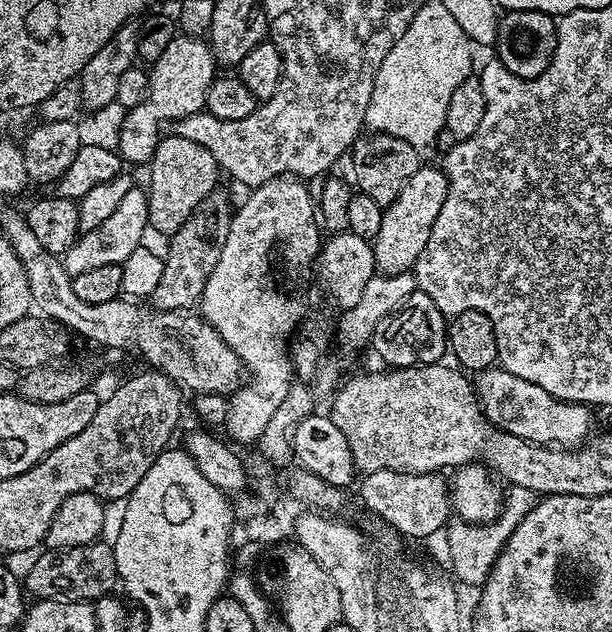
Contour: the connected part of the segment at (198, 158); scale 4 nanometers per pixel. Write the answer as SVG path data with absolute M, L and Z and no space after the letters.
M176 134L162 135L157 143L153 159L147 165L149 171L149 228L162 232L165 238L180 230L183 222L193 216L193 211L218 187L219 169L215 158L211 158L211 150L191 142L187 138L179 138Z

